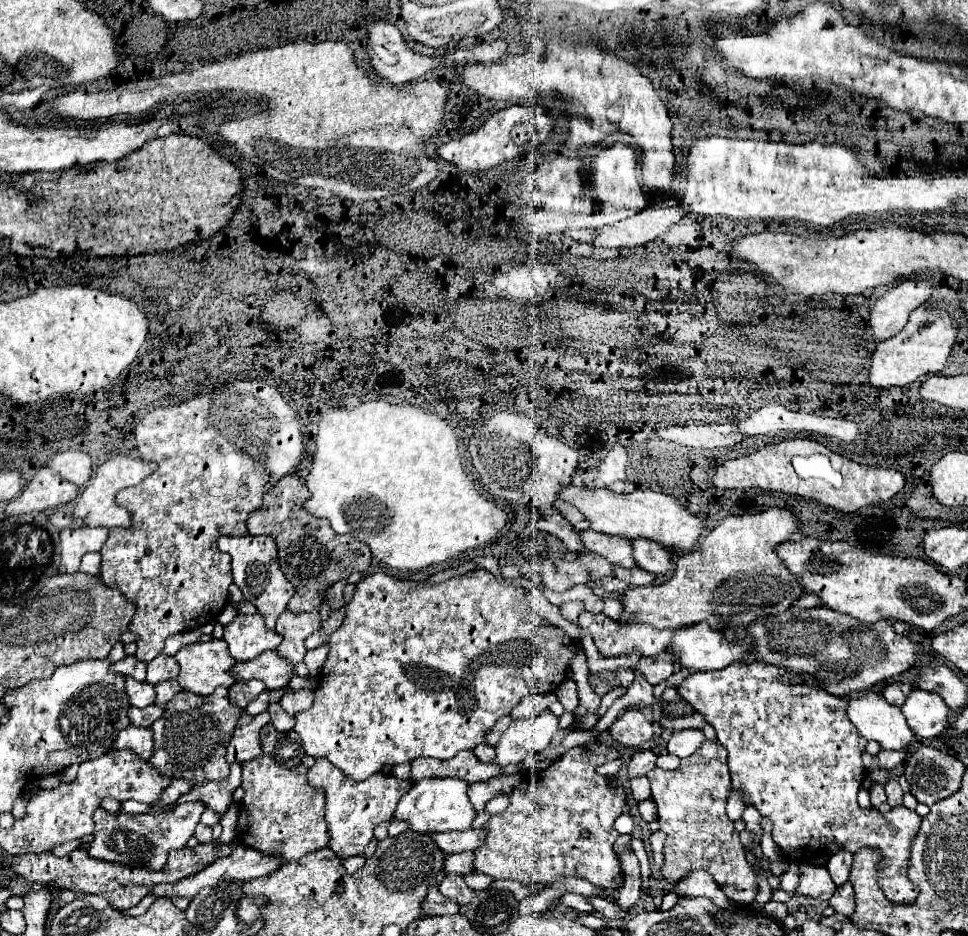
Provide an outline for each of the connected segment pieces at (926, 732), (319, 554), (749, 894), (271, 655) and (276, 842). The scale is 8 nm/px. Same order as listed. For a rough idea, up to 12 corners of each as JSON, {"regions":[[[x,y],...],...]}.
{"regions":[[[912,689],[902,713],[918,737],[944,733],[940,695]],[[280,479],[248,515],[274,539],[296,593],[312,611],[322,593],[370,565],[366,543],[300,509],[308,489]],[[704,741],[646,777],[668,835],[662,875],[694,869],[752,903],[726,749]],[[276,651],[236,663],[234,681],[258,679],[268,689],[288,685],[292,663]],[[242,765],[238,837],[294,861],[326,847],[304,765]]]}

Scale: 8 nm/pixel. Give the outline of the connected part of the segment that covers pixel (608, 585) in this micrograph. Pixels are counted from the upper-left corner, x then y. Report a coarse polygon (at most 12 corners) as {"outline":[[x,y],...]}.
{"outline":[[612,576],[604,577],[600,585],[608,593],[628,589],[626,583]]}

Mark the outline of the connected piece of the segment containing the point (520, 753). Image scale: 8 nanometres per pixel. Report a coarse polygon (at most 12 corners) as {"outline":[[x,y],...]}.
{"outline":[[542,711],[514,721],[496,745],[496,763],[518,765],[544,751],[558,717]]}

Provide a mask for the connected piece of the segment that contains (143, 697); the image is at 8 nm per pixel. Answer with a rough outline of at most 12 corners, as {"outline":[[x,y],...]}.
{"outline":[[126,679],[130,705],[144,709],[156,697],[152,685]]}

